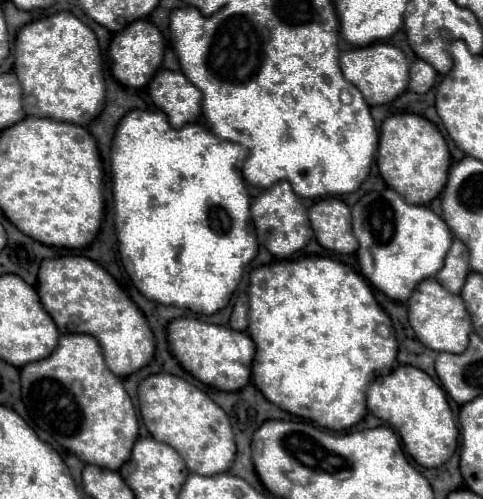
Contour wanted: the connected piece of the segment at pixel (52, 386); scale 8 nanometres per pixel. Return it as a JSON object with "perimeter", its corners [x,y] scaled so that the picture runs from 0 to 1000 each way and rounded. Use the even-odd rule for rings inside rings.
{"perimeter":[[[133,669],[120,681],[116,705],[108,713],[54,729],[41,745],[46,758],[46,802],[62,838],[79,858],[99,866],[124,894],[157,910],[178,930],[199,930],[207,938],[244,942],[257,922],[265,922],[277,882],[288,874],[286,838],[269,794],[253,774],[253,758],[236,754],[211,713],[199,677],[182,669]]]}

